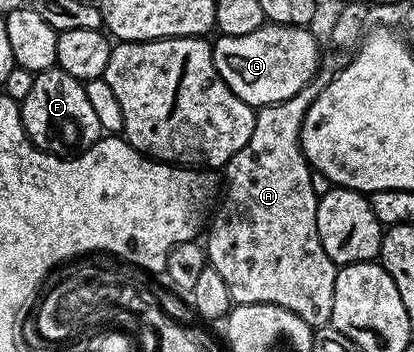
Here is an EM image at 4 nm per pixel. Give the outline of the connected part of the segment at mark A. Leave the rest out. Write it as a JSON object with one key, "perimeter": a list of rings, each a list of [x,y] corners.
{"perimeter":[[[316,80],[307,82],[288,100],[256,110],[254,128],[246,144],[222,170],[220,207],[218,202],[206,226],[206,262],[216,269],[218,276],[222,276],[222,284],[226,284],[233,303],[242,306],[274,304],[278,308],[294,312],[294,316],[306,320],[310,327],[324,328],[332,321],[334,280],[338,267],[330,260],[330,256],[326,256],[326,248],[322,248],[322,240],[318,236],[318,189],[312,183],[314,171],[308,165],[308,159],[304,157],[304,150],[300,147],[300,124],[310,104],[320,95],[322,86],[318,83]]]}

